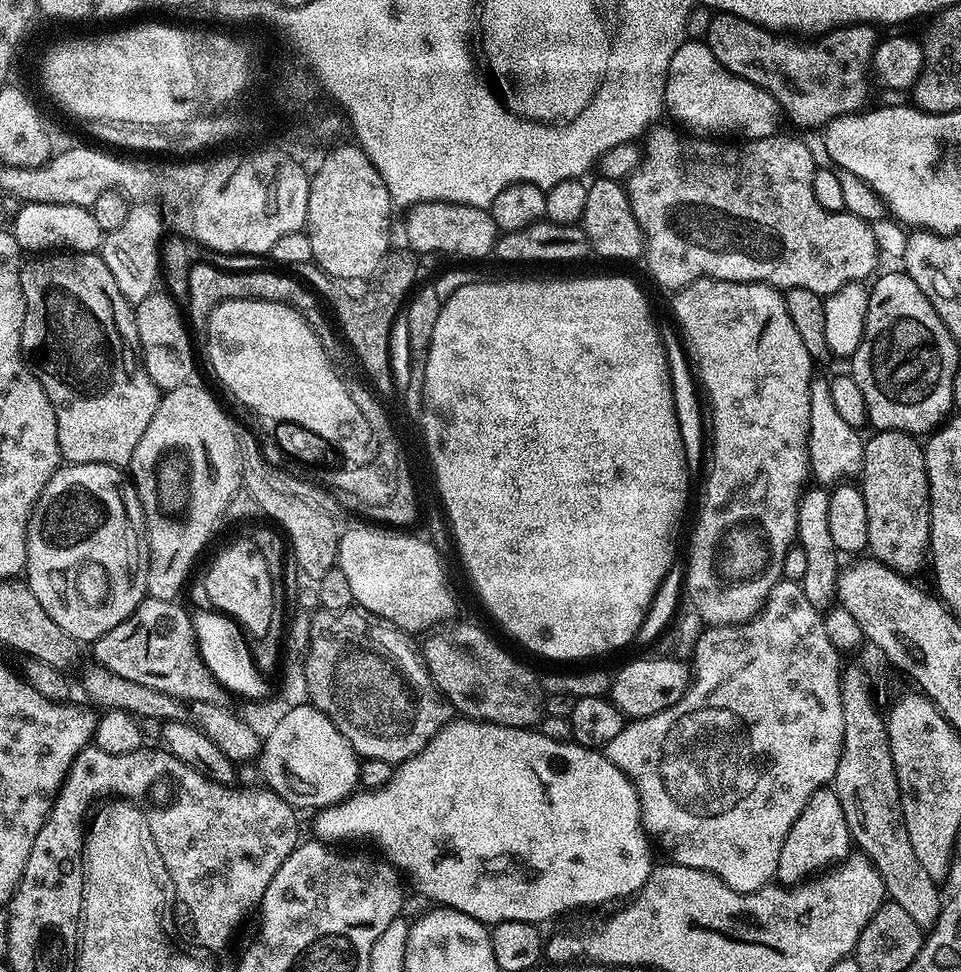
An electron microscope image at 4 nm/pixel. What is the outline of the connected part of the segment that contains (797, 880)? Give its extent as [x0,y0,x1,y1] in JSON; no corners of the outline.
[776,786,853,886]

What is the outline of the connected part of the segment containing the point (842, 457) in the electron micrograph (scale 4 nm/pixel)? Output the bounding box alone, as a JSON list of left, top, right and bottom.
[808,375,864,482]

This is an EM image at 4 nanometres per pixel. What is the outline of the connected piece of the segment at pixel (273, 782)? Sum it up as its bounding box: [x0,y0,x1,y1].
[258,703,361,810]

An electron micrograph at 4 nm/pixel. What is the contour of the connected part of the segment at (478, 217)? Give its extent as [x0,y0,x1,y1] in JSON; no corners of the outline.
[404,201,498,260]

